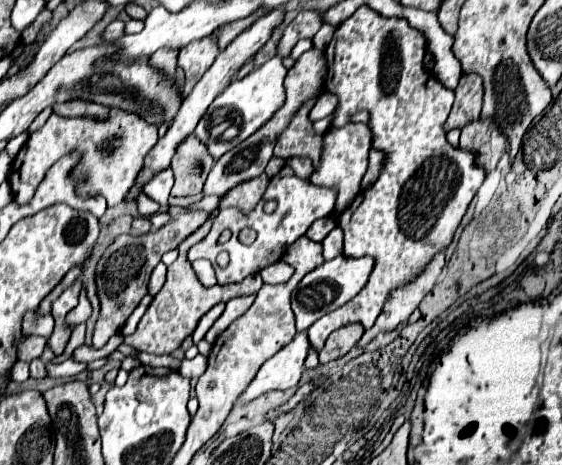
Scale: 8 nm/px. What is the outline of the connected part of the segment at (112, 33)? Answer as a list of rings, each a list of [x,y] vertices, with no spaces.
[[[116,19],[116,21],[112,21],[112,23],[104,29],[102,39],[104,39],[104,41],[116,41],[118,37],[122,37],[122,31],[124,31],[124,23]]]

